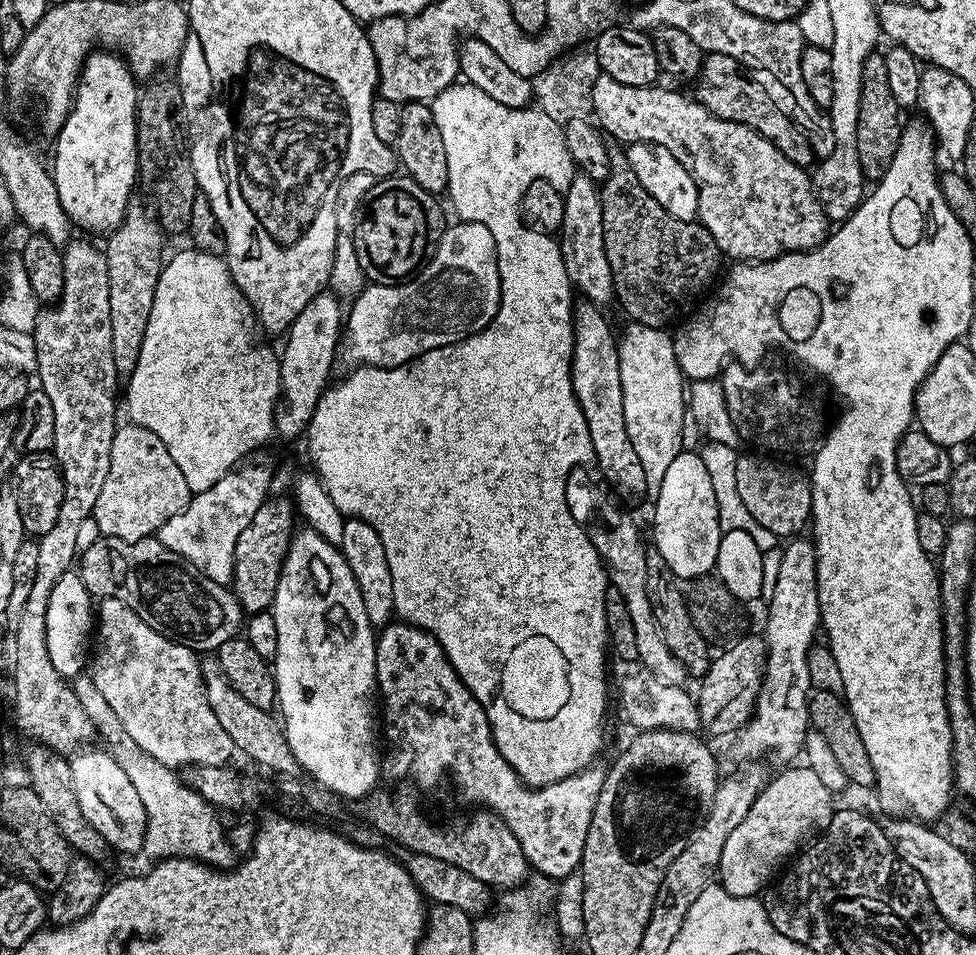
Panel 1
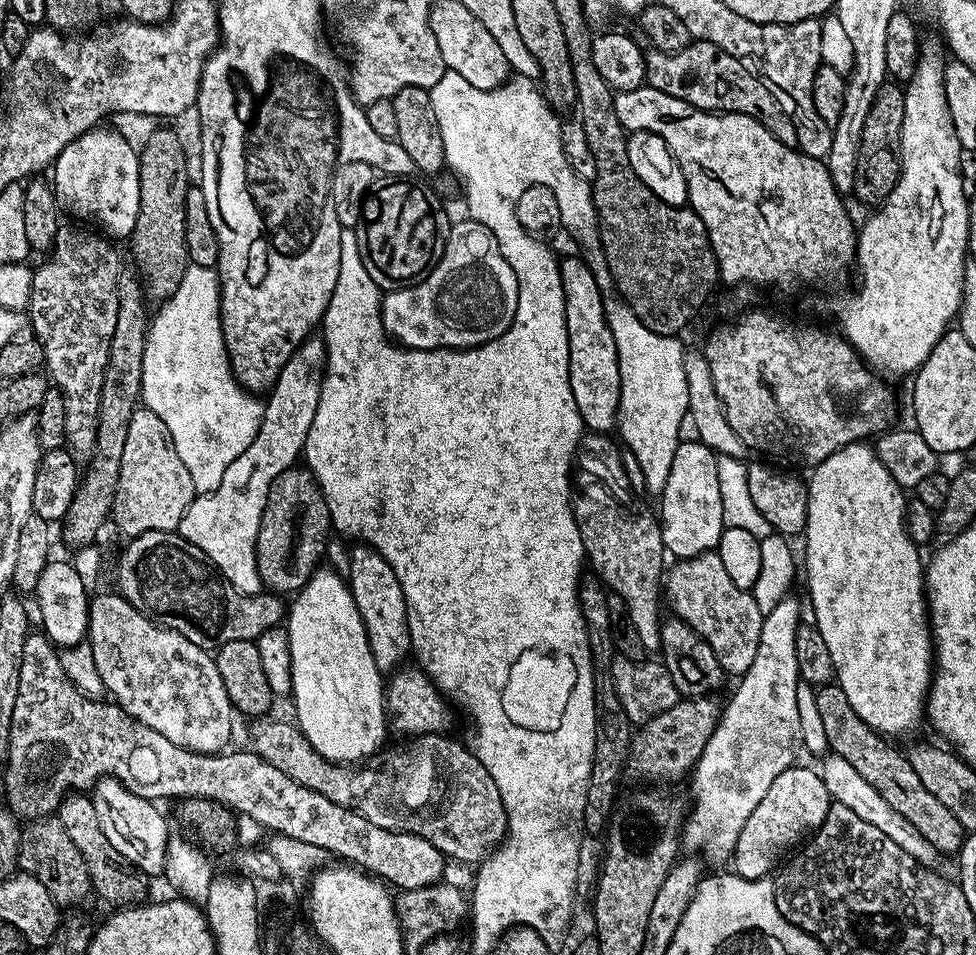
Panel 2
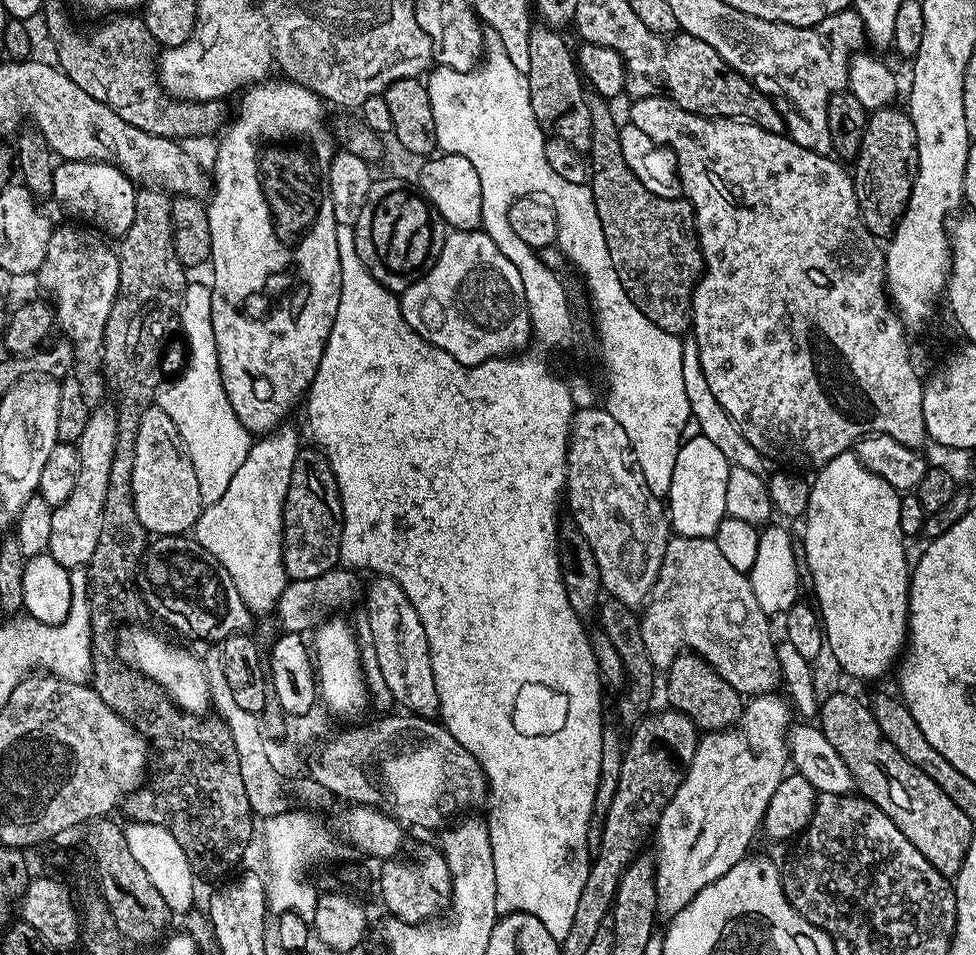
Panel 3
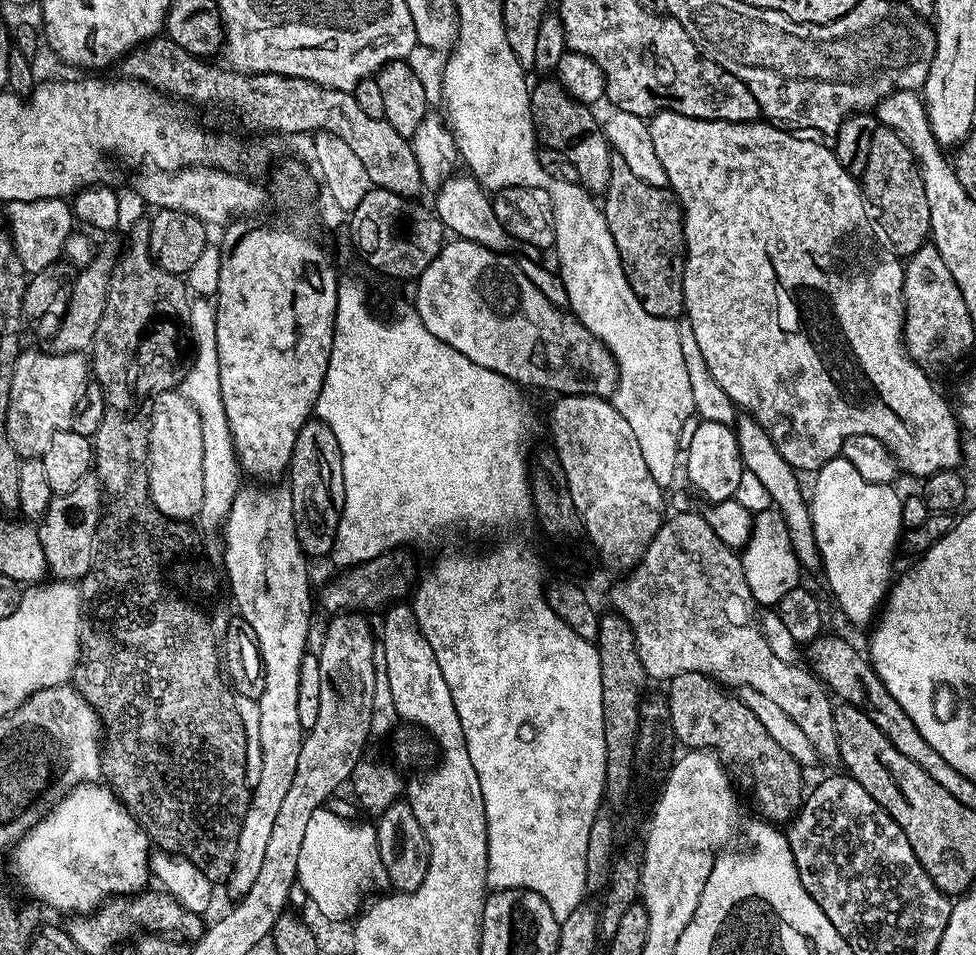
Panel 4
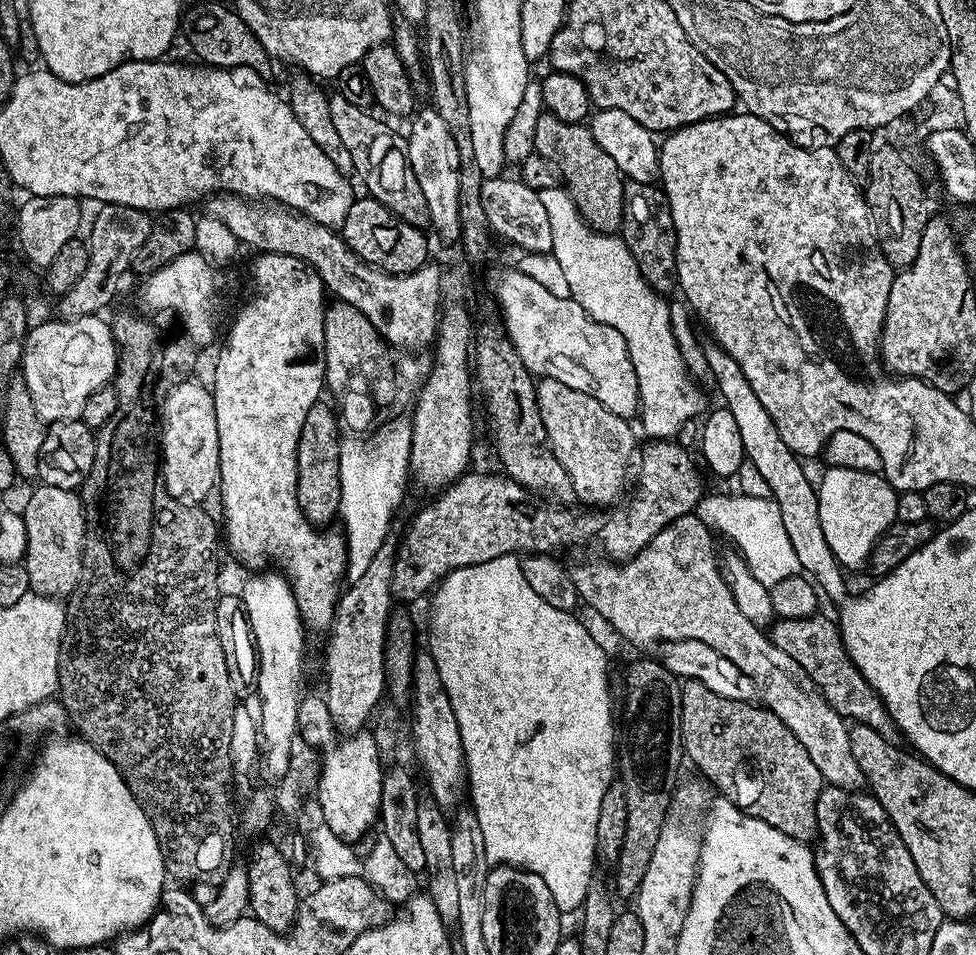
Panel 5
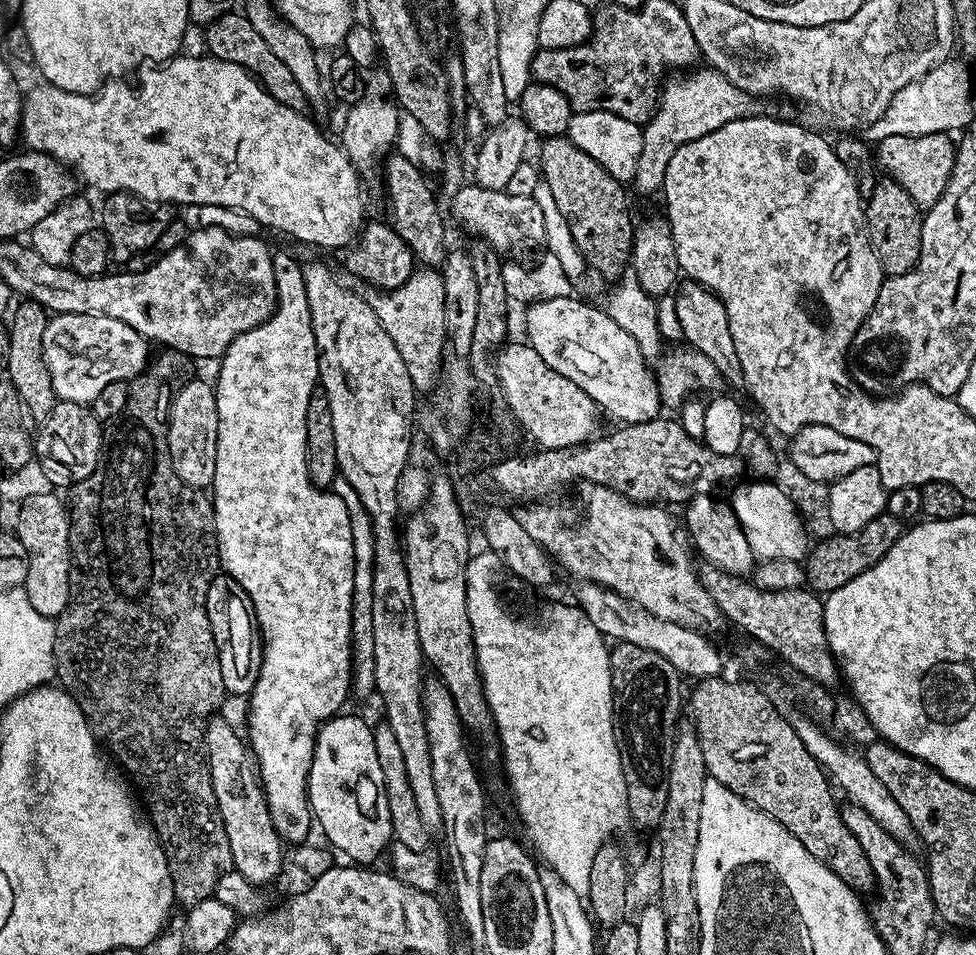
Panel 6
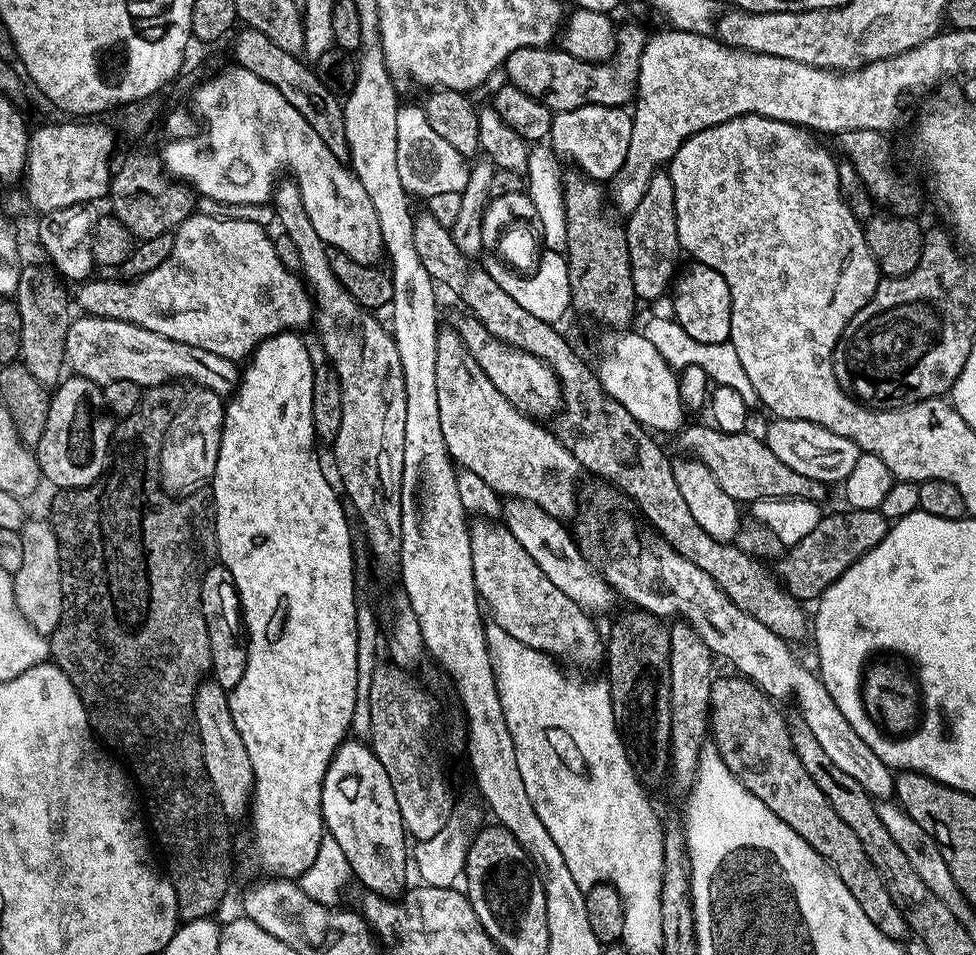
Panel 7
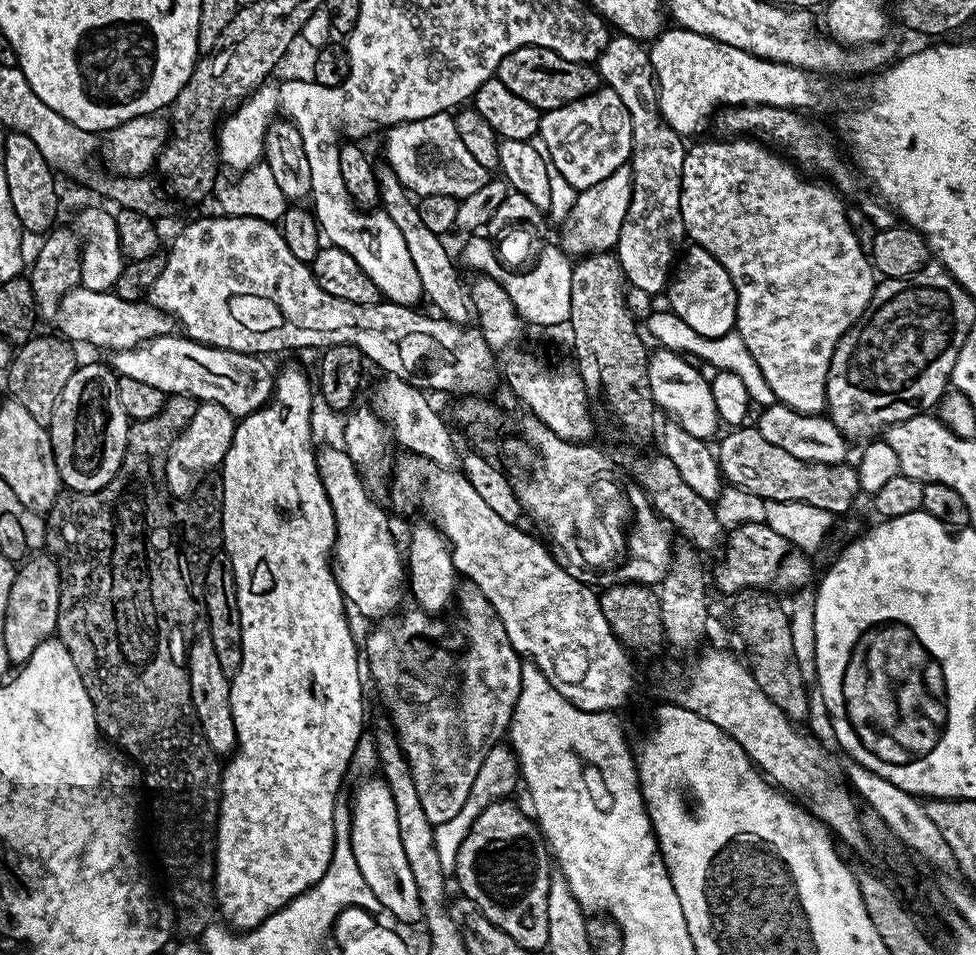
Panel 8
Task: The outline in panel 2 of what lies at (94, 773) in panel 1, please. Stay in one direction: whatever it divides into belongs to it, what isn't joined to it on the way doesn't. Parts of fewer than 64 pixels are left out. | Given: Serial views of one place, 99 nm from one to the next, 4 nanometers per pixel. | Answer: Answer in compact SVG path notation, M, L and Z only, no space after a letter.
M105 776L96 781L90 792L94 810L98 810L98 822L102 822L102 830L106 830L106 838L110 838L110 846L122 854L133 866L145 874L164 872L164 859L170 839L168 824L153 801L134 794L122 781L112 776Z

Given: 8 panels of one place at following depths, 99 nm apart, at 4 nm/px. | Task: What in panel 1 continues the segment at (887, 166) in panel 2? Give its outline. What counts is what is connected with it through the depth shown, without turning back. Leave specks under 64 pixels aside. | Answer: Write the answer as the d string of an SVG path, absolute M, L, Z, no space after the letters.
M883 55L868 56L862 70L862 106L858 112L858 162L862 162L865 181L881 180L890 162L894 162L894 154L900 148L900 116L902 109L894 102L894 93L890 91Z

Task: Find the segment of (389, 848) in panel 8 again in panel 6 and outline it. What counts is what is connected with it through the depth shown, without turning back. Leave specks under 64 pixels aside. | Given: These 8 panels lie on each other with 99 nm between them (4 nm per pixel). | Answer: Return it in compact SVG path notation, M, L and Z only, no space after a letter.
M337 714L332 719L325 722L320 728L320 731L316 734L316 749L314 750L314 758L312 759L312 766L310 768L310 774L308 775L308 805L312 807L312 815L318 828L324 831L324 836L341 852L344 856L349 856L349 861L355 862L360 866L372 866L377 862L376 859L380 855L389 851L390 845L393 843L394 837L392 835L392 815L390 814L390 802L386 798L386 790L388 789L388 783L384 781L384 775L382 774L382 766L378 763L377 748L374 747L374 738L376 733L373 725L367 724L360 716L344 716L345 714Z

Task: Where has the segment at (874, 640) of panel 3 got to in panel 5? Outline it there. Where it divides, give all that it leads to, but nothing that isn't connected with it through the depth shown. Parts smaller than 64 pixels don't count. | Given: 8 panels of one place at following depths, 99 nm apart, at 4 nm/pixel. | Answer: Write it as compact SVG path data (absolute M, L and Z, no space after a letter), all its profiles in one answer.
M849 468L827 469L816 489L818 515L826 545L833 551L834 558L844 570L860 568L869 563L872 547L877 540L897 523L896 489L889 486L880 472L863 472Z

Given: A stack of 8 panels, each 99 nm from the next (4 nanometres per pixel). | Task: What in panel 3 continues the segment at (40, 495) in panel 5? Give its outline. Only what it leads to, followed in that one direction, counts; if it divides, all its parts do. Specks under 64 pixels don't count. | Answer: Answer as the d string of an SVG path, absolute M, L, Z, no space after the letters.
M100 404L88 413L88 425L82 430L82 438L75 443L78 450L78 482L74 494L52 509L50 518L50 542L47 555L54 558L66 569L84 568L92 563L92 555L102 534L103 506L106 505L106 492L109 489L110 470L118 458L116 444L121 443L120 422L115 407Z

